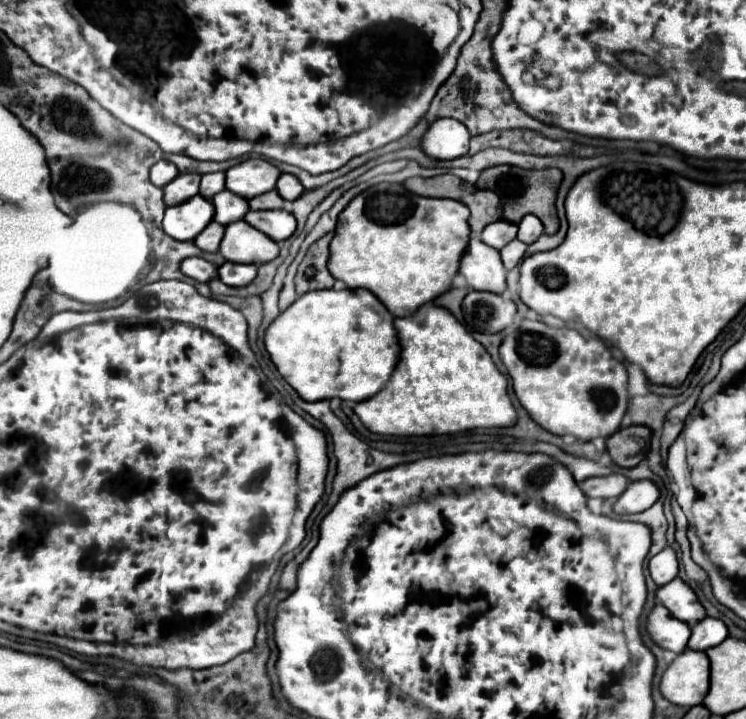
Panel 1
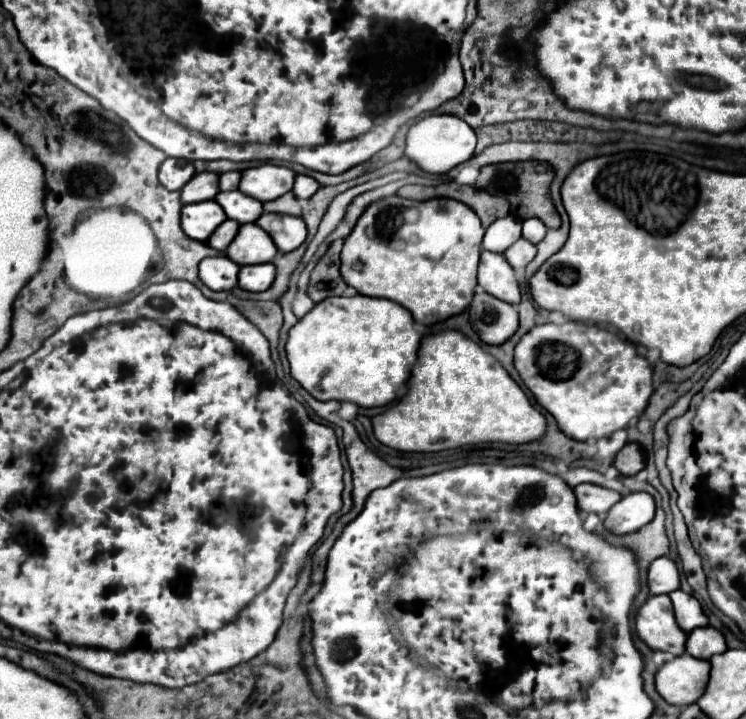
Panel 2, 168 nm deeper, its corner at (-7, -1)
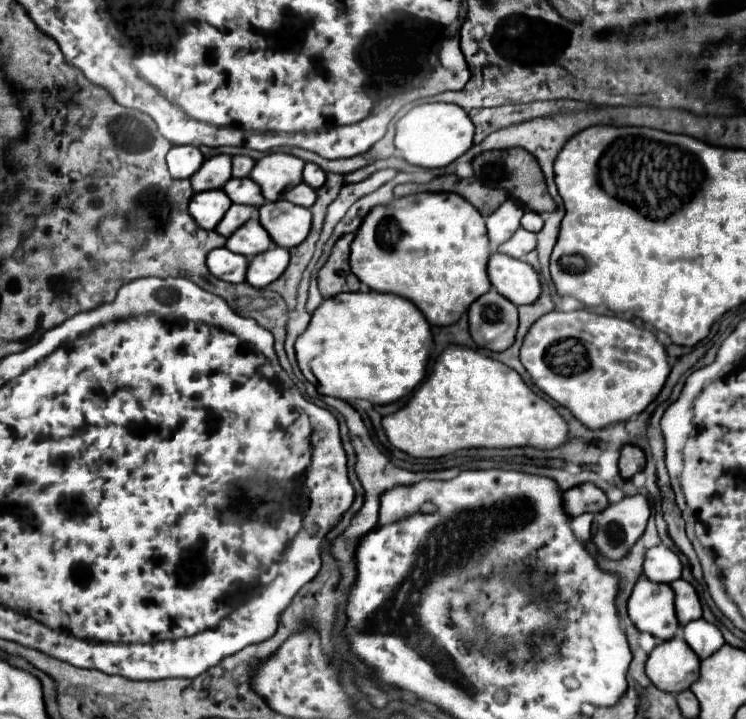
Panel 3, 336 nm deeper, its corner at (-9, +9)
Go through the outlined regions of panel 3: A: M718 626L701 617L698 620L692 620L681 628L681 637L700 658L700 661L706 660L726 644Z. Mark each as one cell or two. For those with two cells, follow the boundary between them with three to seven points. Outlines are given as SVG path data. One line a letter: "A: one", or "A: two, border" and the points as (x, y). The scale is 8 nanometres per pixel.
A: one

